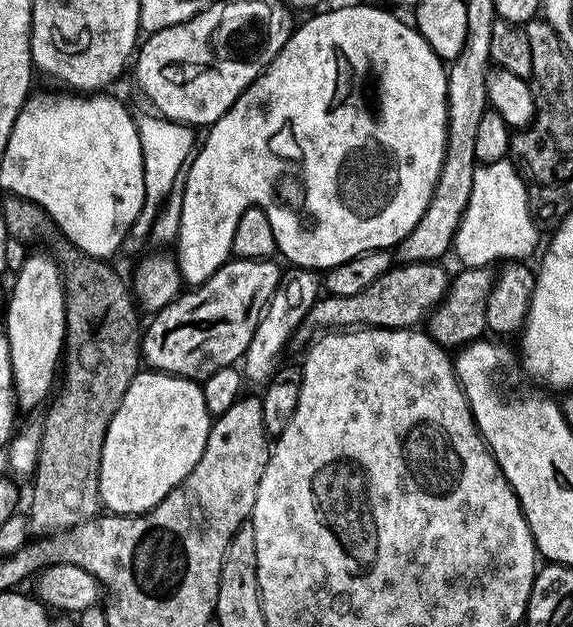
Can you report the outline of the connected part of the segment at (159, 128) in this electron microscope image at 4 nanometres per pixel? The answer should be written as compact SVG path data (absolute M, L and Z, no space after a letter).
M155 113L137 121L138 136L142 144L142 164L144 165L144 203L134 220L132 229L124 237L123 253L139 255L144 245L149 245L152 236L152 225L166 200L170 196L170 188L174 188L181 181L186 167L194 154L194 147L198 138L195 138L193 127L184 126L180 122L172 122L168 118L162 118Z

